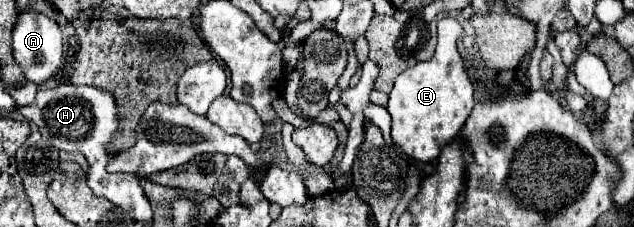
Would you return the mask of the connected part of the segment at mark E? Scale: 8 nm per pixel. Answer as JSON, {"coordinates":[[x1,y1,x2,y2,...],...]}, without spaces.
{"coordinates":[[445,17,437,23,437,49,431,61,417,63,411,69,405,69,389,93,387,111,393,119,391,135,393,141,417,161,437,161,441,149,451,143,465,125,467,117,475,105,475,89,469,81,463,59,457,53,457,39,461,37,461,23]]}

